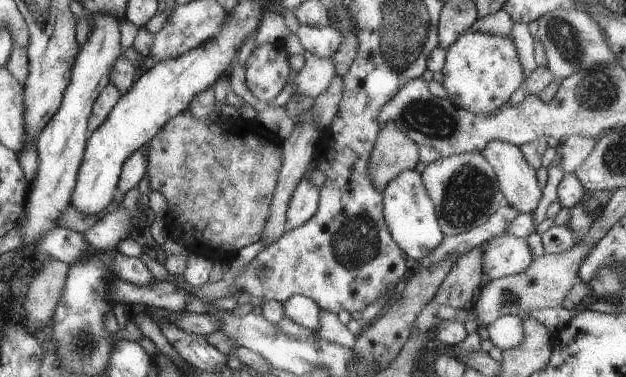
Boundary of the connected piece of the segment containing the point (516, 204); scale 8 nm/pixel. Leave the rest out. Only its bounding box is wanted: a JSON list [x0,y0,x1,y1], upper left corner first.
[480,141,541,213]

